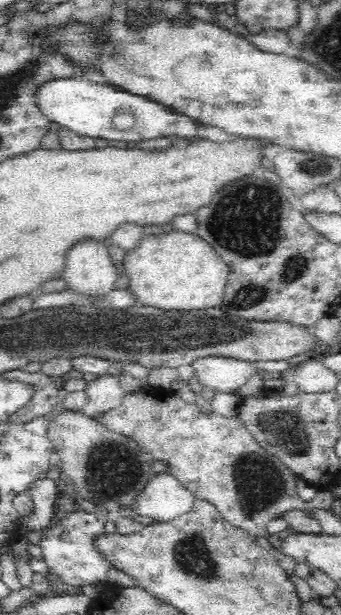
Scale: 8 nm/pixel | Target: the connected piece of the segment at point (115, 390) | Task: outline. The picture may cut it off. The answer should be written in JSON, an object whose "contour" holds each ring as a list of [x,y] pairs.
{"contour":[[[109,373],[98,377],[95,381],[90,381],[85,391],[88,401],[80,412],[94,420],[117,408],[127,393],[122,389],[119,377]]]}

